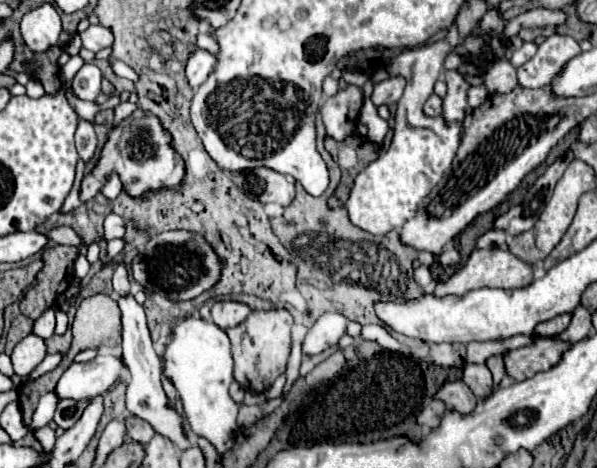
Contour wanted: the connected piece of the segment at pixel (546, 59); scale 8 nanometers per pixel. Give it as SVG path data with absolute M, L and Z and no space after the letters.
M552 34L538 46L536 56L518 68L520 86L542 88L552 84L562 68L580 52L580 44L572 36Z

